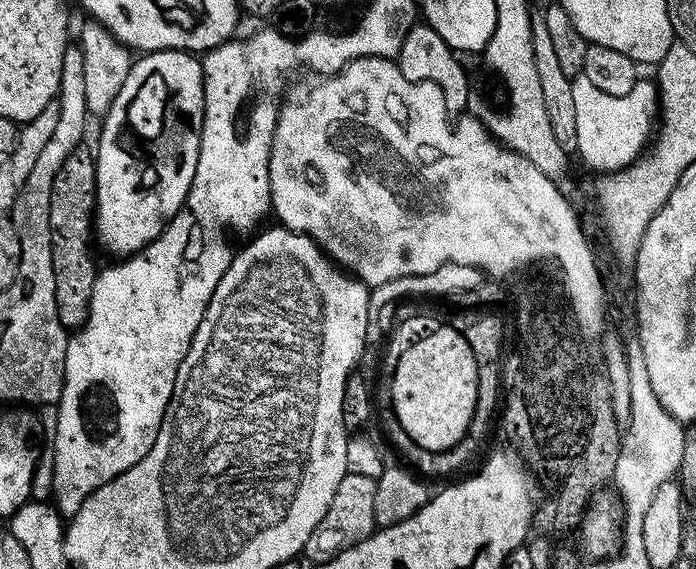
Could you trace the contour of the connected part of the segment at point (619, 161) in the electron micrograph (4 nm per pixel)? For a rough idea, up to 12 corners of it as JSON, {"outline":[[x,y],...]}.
{"outline":[[572,89],[578,156],[602,174],[633,164],[658,120],[658,89]]}

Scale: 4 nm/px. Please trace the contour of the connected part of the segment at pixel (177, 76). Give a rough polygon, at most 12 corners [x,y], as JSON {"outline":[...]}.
{"outline":[[141,55],[95,145],[98,244],[142,252],[194,182],[204,69]]}

